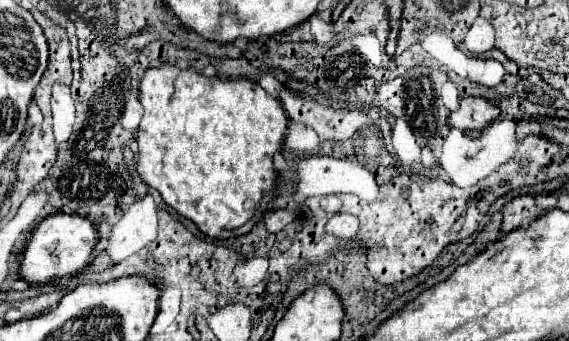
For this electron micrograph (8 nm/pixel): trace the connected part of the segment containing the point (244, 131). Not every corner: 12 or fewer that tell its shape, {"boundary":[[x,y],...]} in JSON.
{"boundary":[[141,78],[137,172],[211,238],[275,200],[289,124],[251,80]]}

